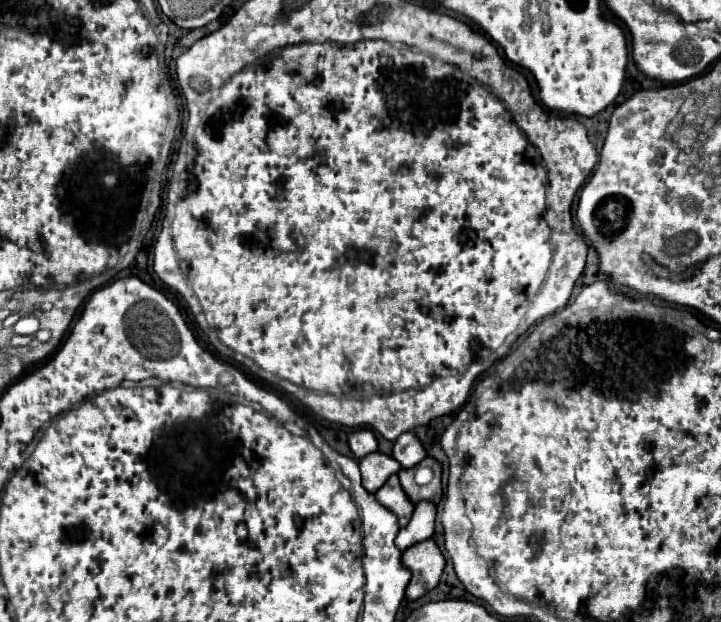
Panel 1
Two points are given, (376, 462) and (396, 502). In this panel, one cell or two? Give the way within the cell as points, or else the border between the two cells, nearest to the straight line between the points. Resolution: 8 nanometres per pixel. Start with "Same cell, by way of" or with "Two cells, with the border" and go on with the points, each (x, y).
Two cells, with the border (375, 494), (389, 480), (389, 477), (398, 474)

